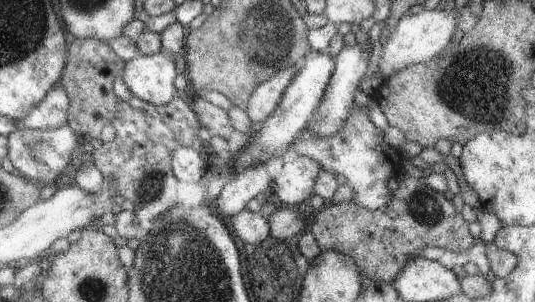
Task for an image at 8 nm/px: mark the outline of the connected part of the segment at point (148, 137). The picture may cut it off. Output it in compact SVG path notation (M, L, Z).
M178 96L162 106L156 106L136 97L131 97L122 102L118 100L118 113L110 121L110 125L115 130L115 135L111 141L103 142L102 145L91 155L92 164L99 170L102 176L115 176L116 193L128 199L133 205L133 213L136 220L140 223L147 222L161 214L169 207L173 207L177 199L177 180L172 174L170 166L170 157L178 147L191 148L199 155L205 156L208 148L201 146L202 141L197 137L199 122L196 120L193 110L191 110L185 101Z

